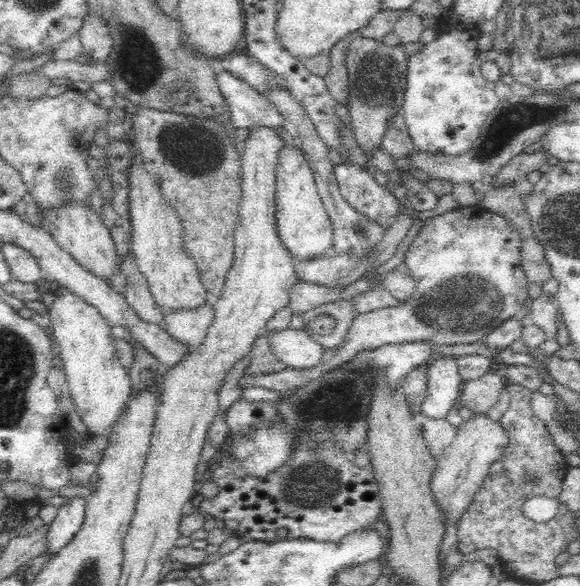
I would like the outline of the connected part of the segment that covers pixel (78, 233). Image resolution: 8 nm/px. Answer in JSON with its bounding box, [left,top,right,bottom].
[42,203,119,283]

